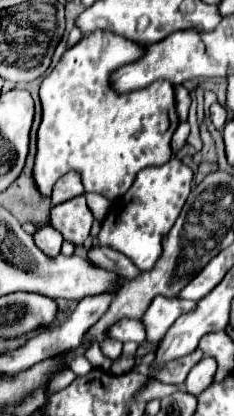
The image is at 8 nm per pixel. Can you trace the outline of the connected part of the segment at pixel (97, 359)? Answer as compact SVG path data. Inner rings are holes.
M91 341L91 345L87 347L87 351L83 353L85 355L85 359L93 365L93 367L99 367L99 369L103 369L103 371L109 371L109 367L111 367L111 359L107 359L107 357L103 357L103 353L99 351L99 345L95 343L95 341Z

